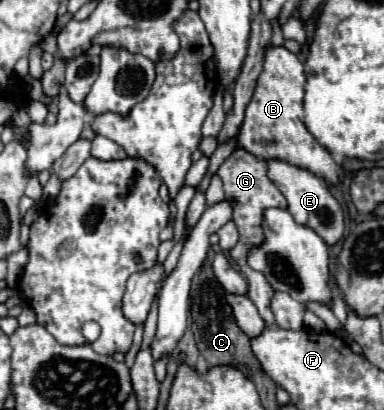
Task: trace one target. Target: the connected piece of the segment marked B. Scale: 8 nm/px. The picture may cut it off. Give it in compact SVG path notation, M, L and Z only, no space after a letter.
M269 47L265 51L263 73L257 81L255 95L245 111L245 121L239 129L239 145L249 153L265 159L287 161L295 167L307 169L321 177L327 185L339 185L343 167L335 163L327 149L323 149L301 121L305 95L305 65L285 47Z

